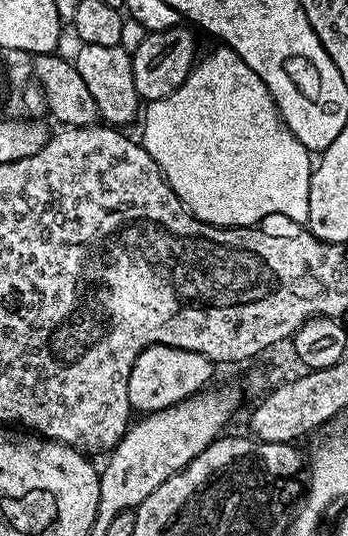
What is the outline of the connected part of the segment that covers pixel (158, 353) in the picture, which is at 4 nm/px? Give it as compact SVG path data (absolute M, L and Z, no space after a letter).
M166 345L147 347L135 359L131 375L127 379L129 408L144 415L186 401L188 397L194 397L210 384L208 381L213 377L213 369L214 362L208 361L195 351L183 351Z

